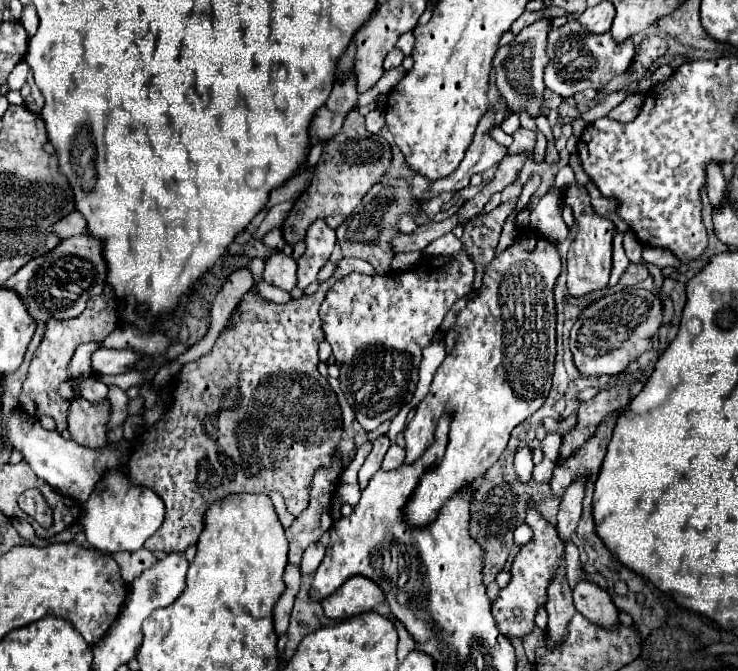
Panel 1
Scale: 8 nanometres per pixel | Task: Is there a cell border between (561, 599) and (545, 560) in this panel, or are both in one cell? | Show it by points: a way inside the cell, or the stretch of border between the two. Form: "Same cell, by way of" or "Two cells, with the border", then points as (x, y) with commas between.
Two cells, with the border (544, 606), (546, 602), (546, 593), (549, 587), (549, 582), (551, 581), (551, 578), (553, 578), (555, 570), (560, 566), (560, 561), (564, 559)

